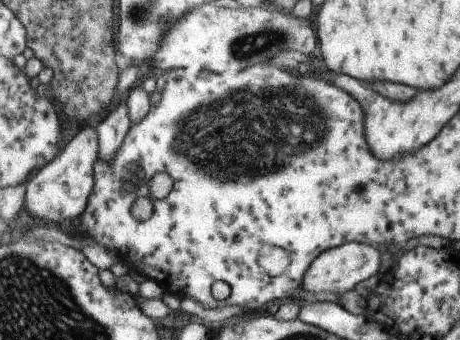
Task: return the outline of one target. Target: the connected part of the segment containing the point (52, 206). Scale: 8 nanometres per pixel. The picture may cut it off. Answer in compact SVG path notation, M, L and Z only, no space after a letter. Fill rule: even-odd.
M90 126L78 127L77 134L67 145L42 166L25 185L24 207L29 217L38 217L53 223L68 223L78 219L86 209L94 187L93 167L98 159L96 131Z

